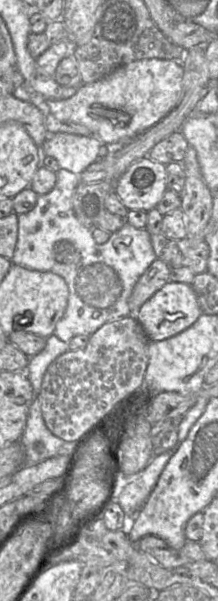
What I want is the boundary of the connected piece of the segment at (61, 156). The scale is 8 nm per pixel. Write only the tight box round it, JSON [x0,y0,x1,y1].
[43,133,104,175]

